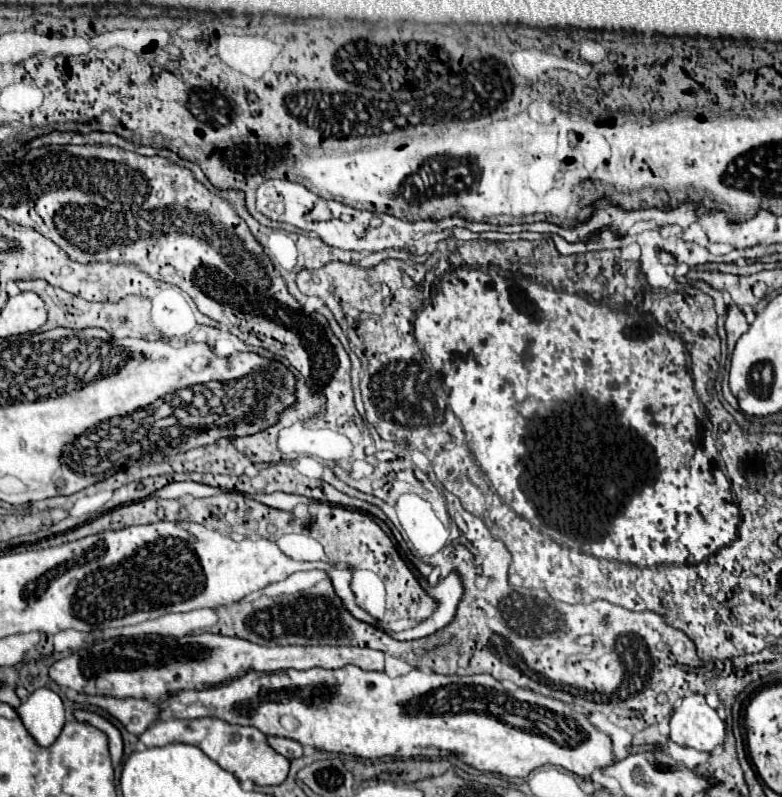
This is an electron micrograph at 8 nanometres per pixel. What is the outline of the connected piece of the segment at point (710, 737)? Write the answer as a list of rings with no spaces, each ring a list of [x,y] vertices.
[[[700,693],[684,697],[670,719],[670,741],[698,751],[712,751],[722,745],[724,733],[724,721]]]

